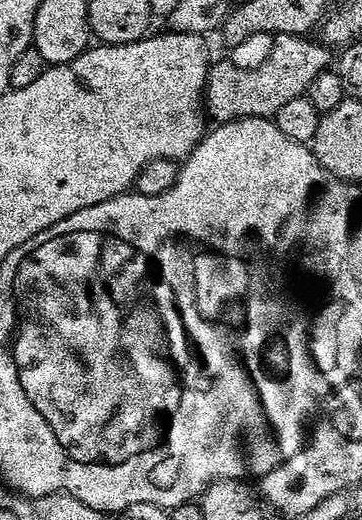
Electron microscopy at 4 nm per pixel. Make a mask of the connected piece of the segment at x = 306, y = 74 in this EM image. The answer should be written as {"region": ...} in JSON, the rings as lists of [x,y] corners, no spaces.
{"region":[[[298,34],[274,35],[271,51],[260,60],[259,66],[238,66],[235,62],[210,63],[207,71],[207,85],[205,87],[205,110],[208,115],[215,117],[216,123],[229,122],[232,118],[271,118],[289,100],[307,93],[309,84],[321,76],[323,70],[328,69],[333,62],[333,54],[322,41],[311,36]]]}

